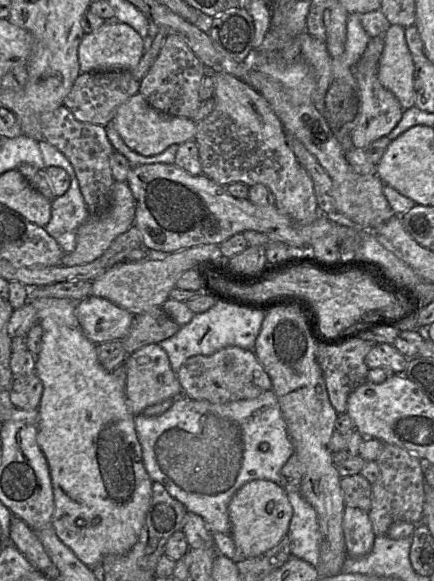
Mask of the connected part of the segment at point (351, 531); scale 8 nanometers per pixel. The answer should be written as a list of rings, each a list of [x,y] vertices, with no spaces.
[[[345,506],[342,528],[348,556],[361,558],[371,552],[376,535],[367,512]]]

